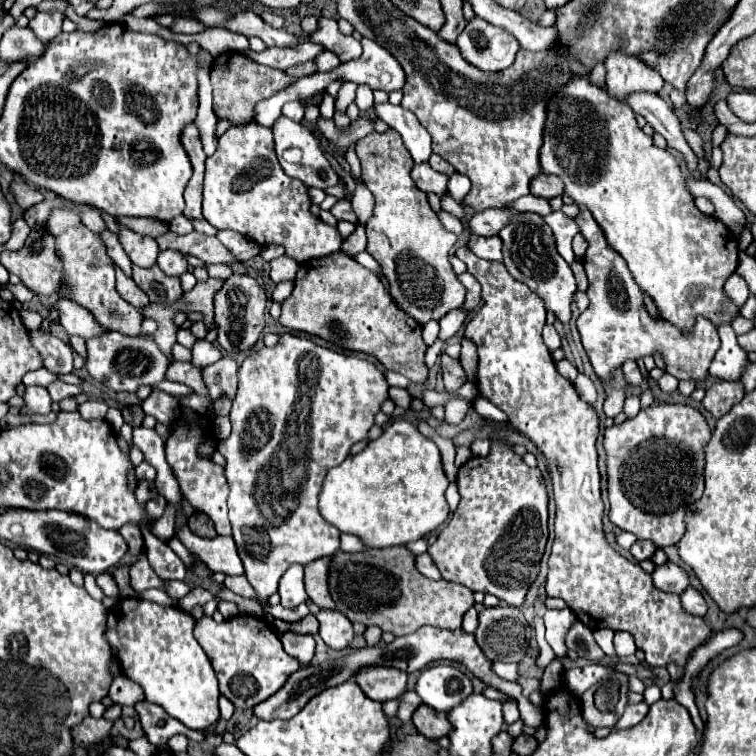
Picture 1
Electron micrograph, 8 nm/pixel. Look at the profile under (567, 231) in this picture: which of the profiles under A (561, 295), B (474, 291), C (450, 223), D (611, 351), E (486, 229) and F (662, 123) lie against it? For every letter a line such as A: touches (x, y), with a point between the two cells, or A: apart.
A: touches (554, 241)
B: apart
C: apart
D: touches (576, 225)
E: apart
F: apart

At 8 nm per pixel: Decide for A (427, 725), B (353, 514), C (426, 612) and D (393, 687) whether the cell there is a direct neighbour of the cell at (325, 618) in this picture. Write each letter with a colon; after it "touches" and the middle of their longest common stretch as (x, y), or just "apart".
A: apart
B: apart
C: touches (344, 615)
D: apart

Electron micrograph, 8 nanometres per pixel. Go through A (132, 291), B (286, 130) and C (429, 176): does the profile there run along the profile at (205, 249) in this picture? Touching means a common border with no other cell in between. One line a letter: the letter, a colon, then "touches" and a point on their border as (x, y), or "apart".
A: apart
B: apart
C: apart

